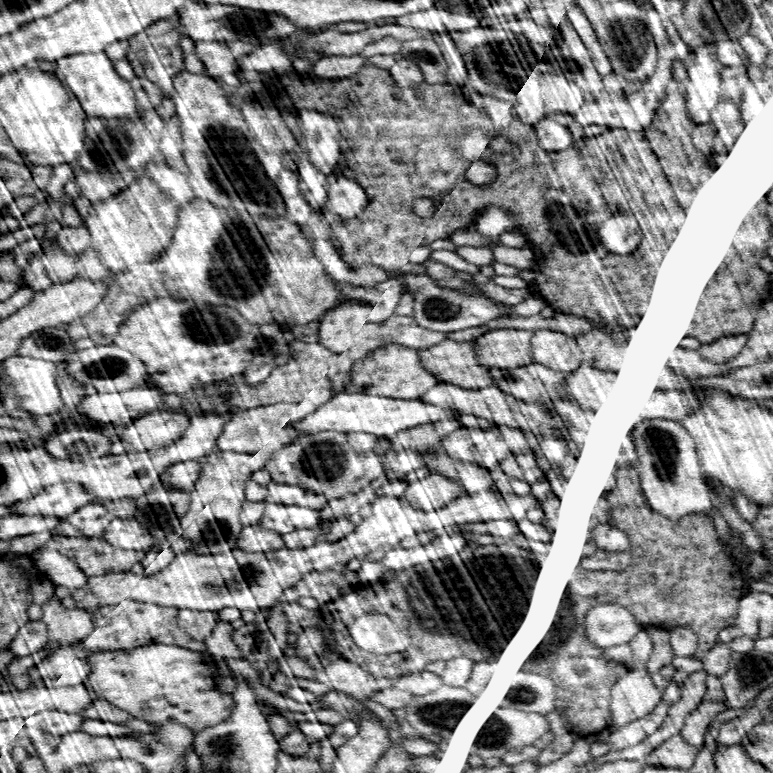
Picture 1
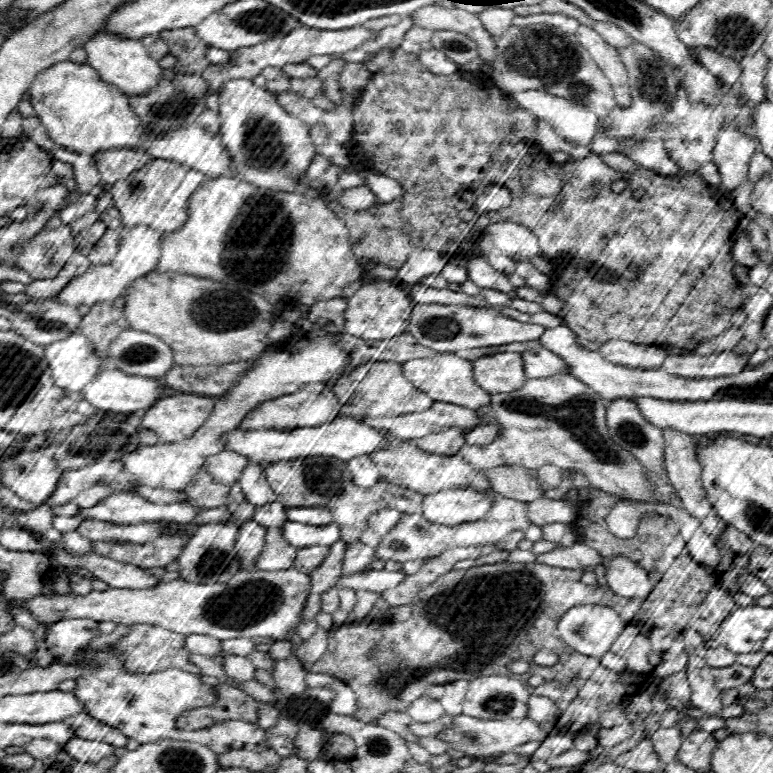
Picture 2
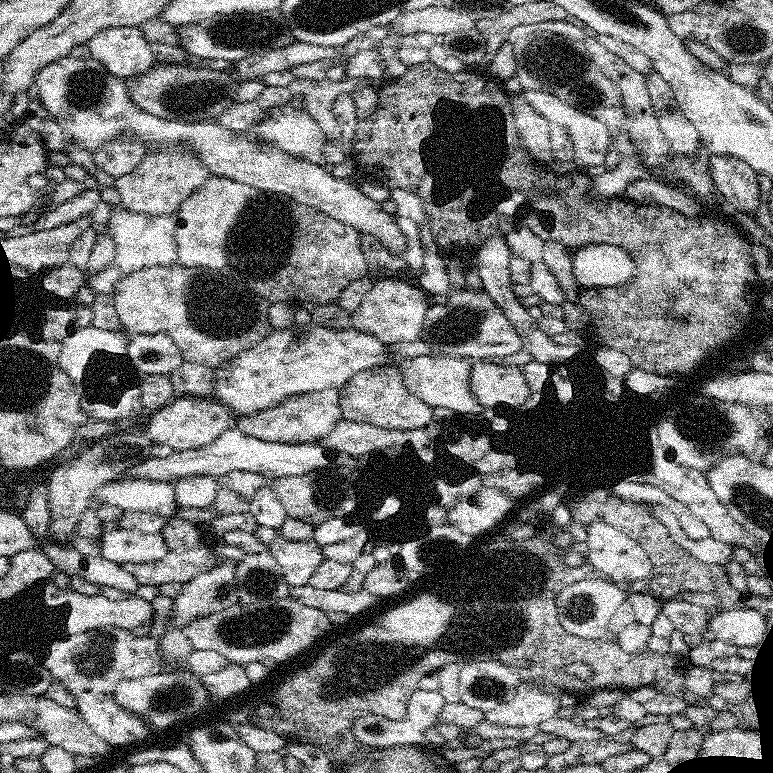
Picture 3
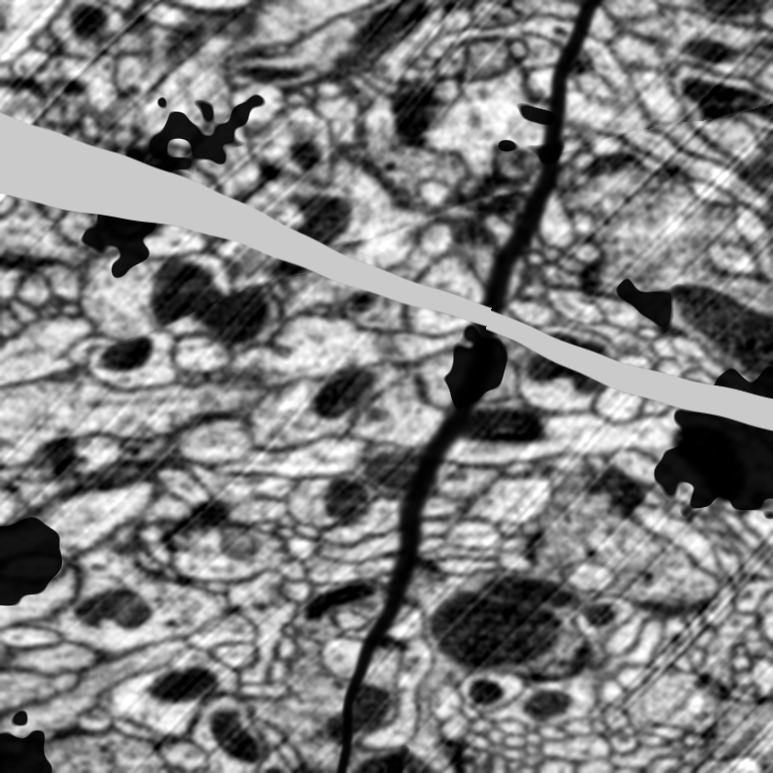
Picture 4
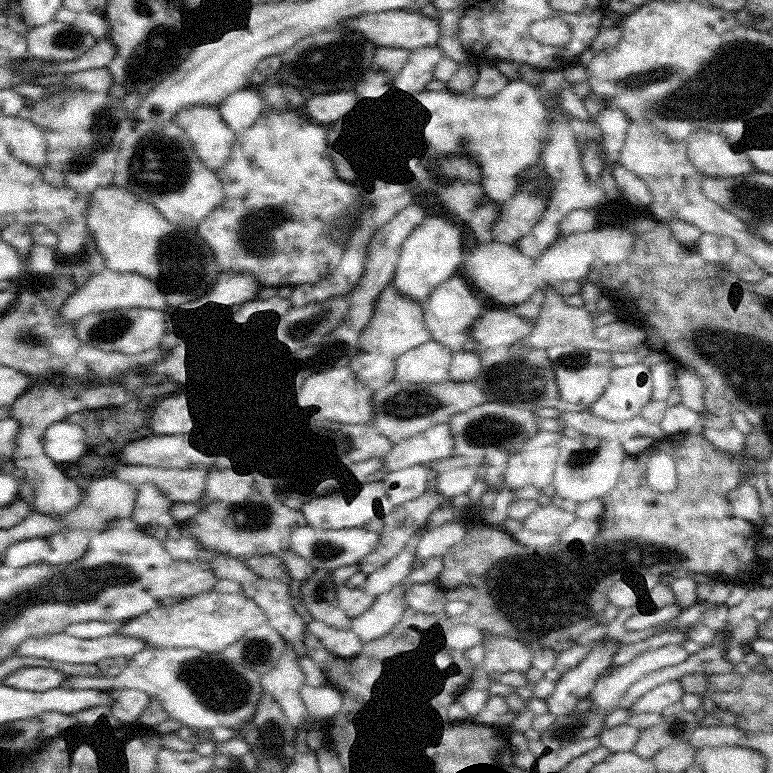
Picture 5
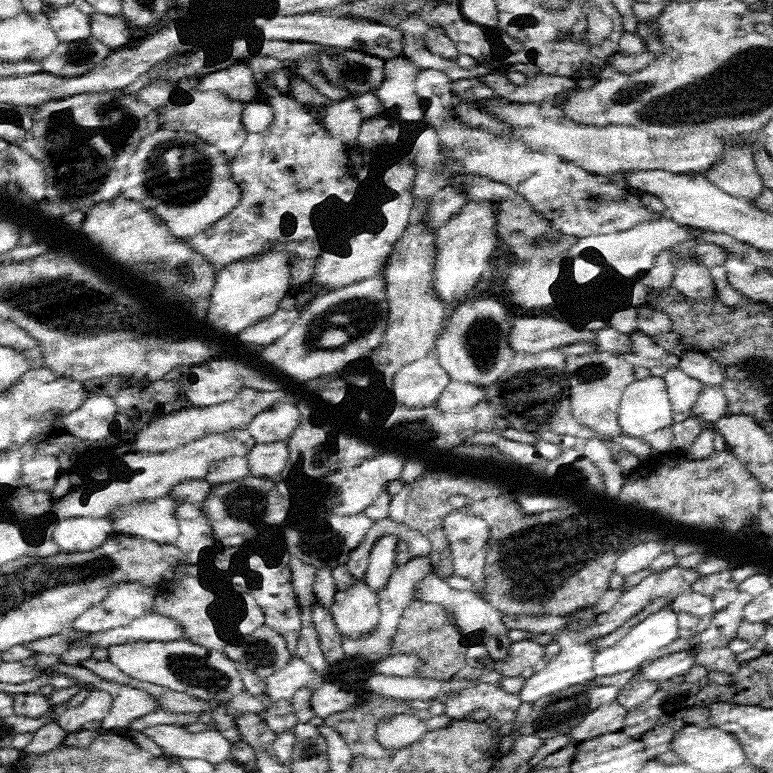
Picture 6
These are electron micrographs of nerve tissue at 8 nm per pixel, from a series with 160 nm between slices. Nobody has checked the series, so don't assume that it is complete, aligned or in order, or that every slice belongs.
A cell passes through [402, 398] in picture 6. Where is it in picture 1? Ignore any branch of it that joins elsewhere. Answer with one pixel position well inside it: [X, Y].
[505, 348]

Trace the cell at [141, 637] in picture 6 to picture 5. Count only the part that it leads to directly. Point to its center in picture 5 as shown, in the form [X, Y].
[64, 648]

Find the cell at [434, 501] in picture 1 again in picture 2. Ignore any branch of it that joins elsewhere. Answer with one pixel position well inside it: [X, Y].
[464, 504]

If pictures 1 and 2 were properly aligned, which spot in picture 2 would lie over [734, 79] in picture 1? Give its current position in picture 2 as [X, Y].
[745, 106]

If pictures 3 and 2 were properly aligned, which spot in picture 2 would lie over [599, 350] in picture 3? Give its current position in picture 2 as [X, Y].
[586, 329]

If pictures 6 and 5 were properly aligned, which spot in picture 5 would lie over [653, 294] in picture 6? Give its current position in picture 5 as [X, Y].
[641, 284]

